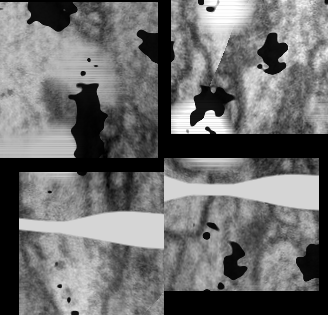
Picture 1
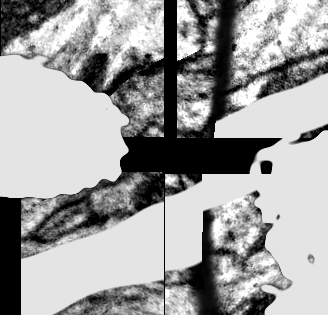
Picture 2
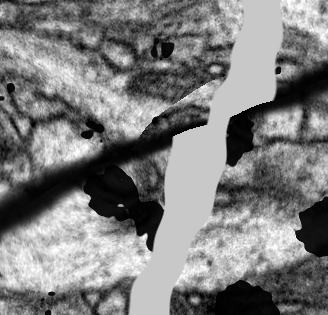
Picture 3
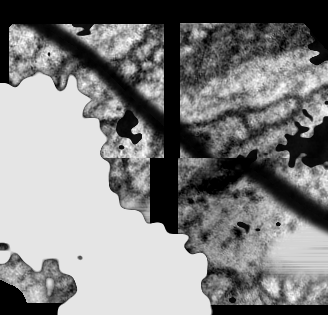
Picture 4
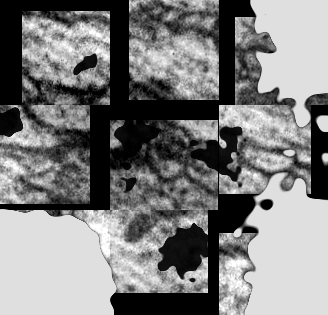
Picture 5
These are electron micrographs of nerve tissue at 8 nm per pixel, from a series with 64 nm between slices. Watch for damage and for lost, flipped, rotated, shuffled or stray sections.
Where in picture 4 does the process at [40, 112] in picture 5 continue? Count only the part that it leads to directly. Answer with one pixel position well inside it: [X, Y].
[113, 153]

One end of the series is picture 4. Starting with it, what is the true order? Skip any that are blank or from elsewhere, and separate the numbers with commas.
4, 5, 2, 3, 1

